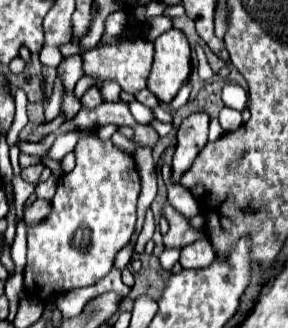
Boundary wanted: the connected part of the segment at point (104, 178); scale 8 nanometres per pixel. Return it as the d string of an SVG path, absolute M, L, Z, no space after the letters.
M96 134L78 140L74 154L76 166L72 172L60 178L56 196L52 198L52 212L38 226L28 228L28 264L24 268L24 288L28 296L36 296L40 300L46 300L56 292L92 286L102 280L112 270L116 254L130 242L130 234L136 224L140 178L134 158L118 150L110 140L102 142Z

